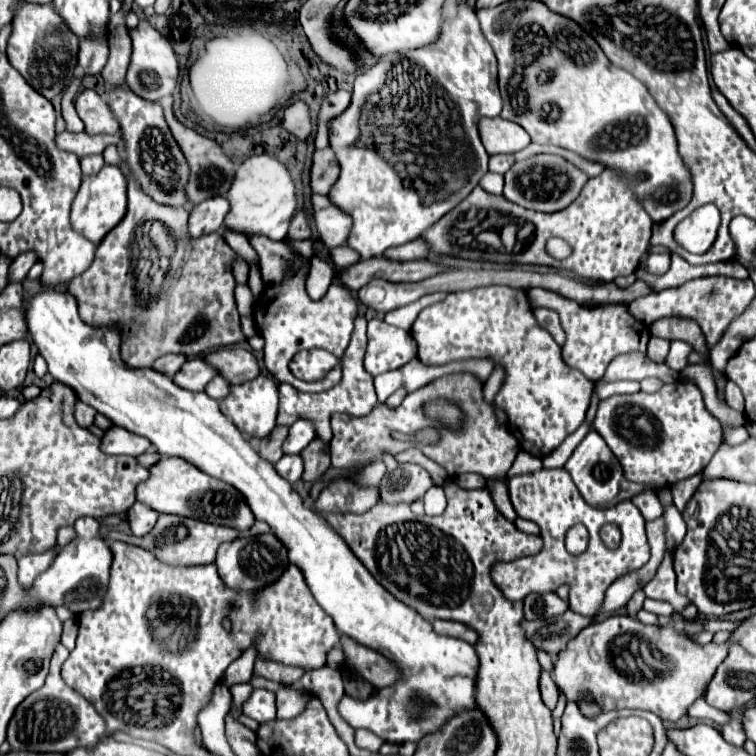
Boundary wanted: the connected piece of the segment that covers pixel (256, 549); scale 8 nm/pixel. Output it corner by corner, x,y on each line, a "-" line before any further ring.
240,535
230,543
222,543
218,547
218,555
216,555
216,567
218,567
218,575
220,579
232,587
232,589
244,589
244,591
256,591
262,589
264,585
274,583
284,569
288,567
288,553
286,547
272,535

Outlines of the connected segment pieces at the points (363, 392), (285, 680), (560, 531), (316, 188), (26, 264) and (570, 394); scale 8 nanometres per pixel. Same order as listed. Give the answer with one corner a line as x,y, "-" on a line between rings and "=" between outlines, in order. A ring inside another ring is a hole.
362,315
356,317
354,331
350,345
346,349
346,357
342,359
342,381
326,391
326,393
300,393
288,383
278,383
278,393
280,393
280,407
278,407
278,425
290,427
296,419
312,419
316,423
316,437
322,439
324,443
330,443
332,439
332,429
330,429
330,415
340,411
340,413
350,413
350,415
368,415
374,405
378,403
374,385
372,385
372,375
364,369
364,353
366,353
366,319
=
256,659
254,673
260,675
260,677
266,677
266,679
270,679
270,681
282,683
282,685
290,685
290,683
298,681
298,679
304,675
304,671
298,669
298,667
286,667
286,665
282,665
282,663
266,661
266,659
=
540,469
530,475
518,475
508,479
510,499
516,513
522,519
534,521
540,527
540,537
544,541
538,555
522,557
516,561
500,561
490,569
492,581
510,601
520,601
528,593
548,593
556,591
560,585
570,587
570,609
580,615
596,615
600,603
604,601
606,589
626,573
644,567
650,559
650,547
645,530
645,520
630,499
620,501
612,509
596,511
584,503
580,491
566,469
-
582,523
590,531
588,549
582,555
570,555
564,547
564,535
574,525
-
604,523
616,523
622,531
622,543
618,549
608,549
600,541
600,529
=
330,147
322,151
314,151
312,155
312,169
310,169
310,189
312,193
328,195
330,187
336,183
336,177
340,175
338,161
=
22,253
18,255
12,263
10,263
10,269
8,269
8,281
14,283
14,281
24,281
26,273
30,271
30,267
36,263
36,255
34,253
=
490,285
450,293
444,301
426,307
410,333
418,343
418,359
426,365
468,357
492,357
502,363
506,379
494,405
508,415
508,429
530,455
546,457
582,425
594,383
564,363
560,345
536,323
526,291

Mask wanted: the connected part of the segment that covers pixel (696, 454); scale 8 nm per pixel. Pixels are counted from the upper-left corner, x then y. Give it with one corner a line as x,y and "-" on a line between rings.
686,379
664,385
652,395
616,395
600,401
594,429
618,457
628,481
652,481
664,487
700,473
722,445
720,421
706,409
700,389

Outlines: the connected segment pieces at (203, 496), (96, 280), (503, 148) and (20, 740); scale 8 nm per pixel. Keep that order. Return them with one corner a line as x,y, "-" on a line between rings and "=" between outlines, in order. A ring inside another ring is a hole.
162,457
148,471
150,471
150,477
144,483
140,483
140,487
136,487
136,499
158,513
172,513
180,517
202,519
206,523
232,527
240,533
248,531
256,521
244,497
234,487
202,473
200,469
196,469
194,465
190,465
180,457
=
126,173
128,179
128,213
126,217
104,237
104,241
96,249
96,259
90,265
88,271
74,277
68,285
68,293
78,303
80,319
102,327
110,323
120,323
122,329
122,359
130,367
152,367
152,363
166,355
166,353
180,353
186,357
202,355
208,349
226,347
244,341
244,333
240,329
240,315
236,311
236,299
234,299
234,275
232,275
232,259
236,259
236,253
228,243
224,243
224,237
220,233
202,235
198,239
190,239
188,235
188,213
184,207
164,207
162,203
156,203
154,199
148,199
144,191
140,191
140,185
132,179
130,173
-
158,219
164,223
164,227
170,231
170,235
176,241
176,253
170,257
170,269
164,277
164,285
160,293
150,297
148,301
140,301
136,293
136,277
130,267
130,247
134,241
134,231
144,221
=
502,117
480,119
478,131
480,131
480,139
490,155
516,153
516,151
522,151
530,143
528,133
520,125
506,121
=
60,643
52,655
50,673
40,691
34,691
20,703
14,717
8,725
8,743
12,751
36,751
36,753
68,753
78,747
94,747
102,735
106,733
104,719
96,713
96,709
78,695
72,687
68,687
60,677
60,667
66,661
68,651

